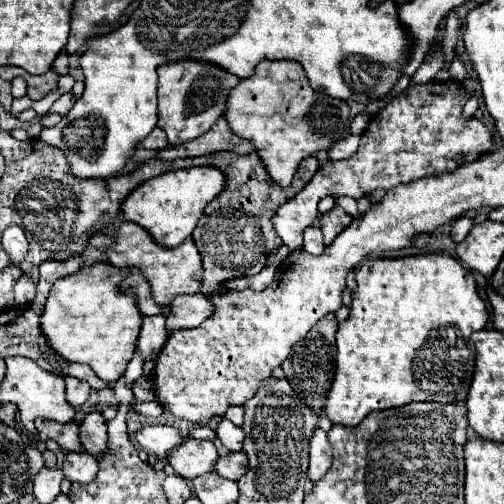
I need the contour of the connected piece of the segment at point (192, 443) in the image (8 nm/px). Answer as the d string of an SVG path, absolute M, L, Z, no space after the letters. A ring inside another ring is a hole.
M187 439L179 447L171 449L171 453L167 453L169 465L183 479L195 479L211 471L217 457L219 455L215 451L213 441L197 441L197 439Z

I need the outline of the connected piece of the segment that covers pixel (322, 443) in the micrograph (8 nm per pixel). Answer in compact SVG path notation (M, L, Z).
M317 429L315 431L315 437L311 439L311 445L309 445L309 479L311 483L317 483L331 467L333 463L333 451L331 451L331 445L329 445L329 439L327 439L327 433Z

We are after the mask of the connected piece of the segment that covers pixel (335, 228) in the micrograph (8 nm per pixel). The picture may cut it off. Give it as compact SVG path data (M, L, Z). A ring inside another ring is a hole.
M333 207L333 209L327 211L325 215L321 215L319 227L321 227L323 235L325 235L325 245L331 245L333 239L335 239L345 227L349 227L351 221L353 221L353 217L351 217L349 213L345 213L343 209L339 209L339 207Z

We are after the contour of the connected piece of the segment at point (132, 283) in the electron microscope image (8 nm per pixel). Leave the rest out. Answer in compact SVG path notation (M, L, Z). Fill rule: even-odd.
M138 269L122 281L120 289L122 291L131 290L134 293L137 306L143 315L169 315L170 307L161 307L155 303L150 285Z

